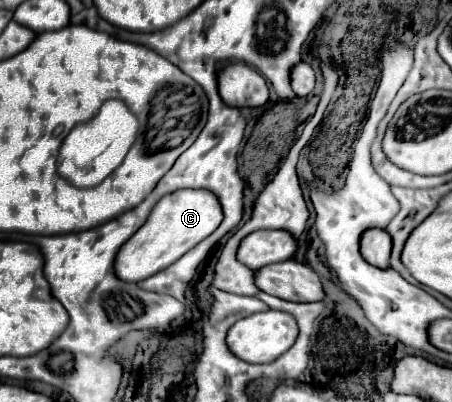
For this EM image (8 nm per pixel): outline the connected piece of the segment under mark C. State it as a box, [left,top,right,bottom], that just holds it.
[114,189,222,283]

